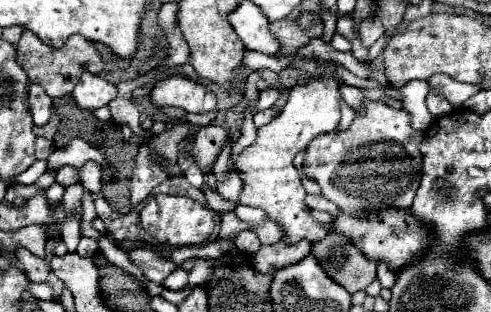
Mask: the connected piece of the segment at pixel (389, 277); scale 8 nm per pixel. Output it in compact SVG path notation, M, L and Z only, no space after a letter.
M379 261L377 265L377 279L379 279L381 287L391 289L396 281L395 271L391 271L391 269L389 269L389 265L387 265L385 261Z

